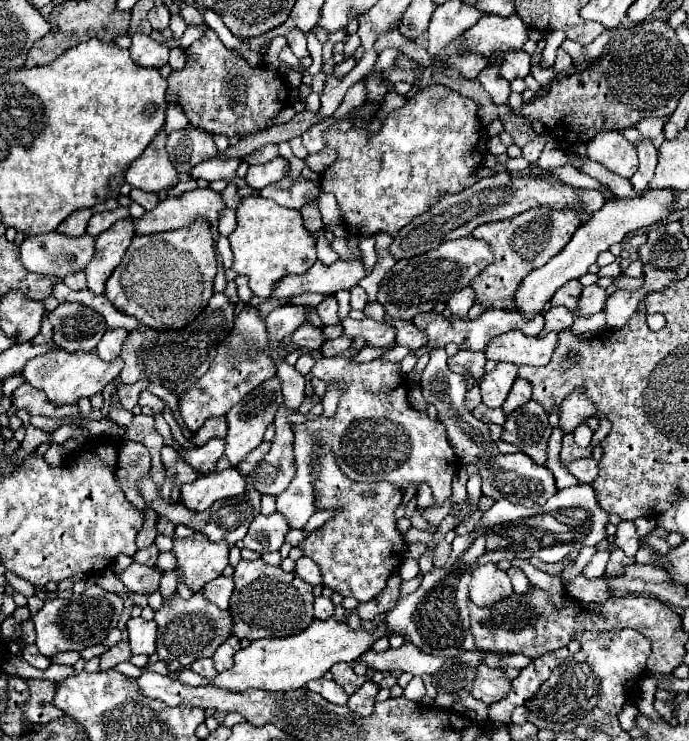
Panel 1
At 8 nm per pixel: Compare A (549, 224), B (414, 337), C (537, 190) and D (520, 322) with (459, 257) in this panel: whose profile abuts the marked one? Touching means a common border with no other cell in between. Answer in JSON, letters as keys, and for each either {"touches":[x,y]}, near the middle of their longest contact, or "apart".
{"A":{"touches":[492,256]},"B":{"touches":[400,319]},"C":{"touches":[434,248]},"D":{"touches":[421,313]}}

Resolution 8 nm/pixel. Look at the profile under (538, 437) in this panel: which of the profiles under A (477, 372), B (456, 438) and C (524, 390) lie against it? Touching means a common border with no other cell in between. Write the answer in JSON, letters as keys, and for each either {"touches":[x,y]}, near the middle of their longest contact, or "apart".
{"A":"apart","B":{"touches":[532,459]},"C":{"touches":[518,407]}}

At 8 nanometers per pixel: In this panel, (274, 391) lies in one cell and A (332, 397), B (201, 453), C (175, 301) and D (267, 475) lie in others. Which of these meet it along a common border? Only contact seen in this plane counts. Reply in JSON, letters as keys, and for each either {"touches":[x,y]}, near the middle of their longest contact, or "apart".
{"A":"apart","B":{"touches":[224,446]},"C":"apart","D":{"touches":[276,412]}}

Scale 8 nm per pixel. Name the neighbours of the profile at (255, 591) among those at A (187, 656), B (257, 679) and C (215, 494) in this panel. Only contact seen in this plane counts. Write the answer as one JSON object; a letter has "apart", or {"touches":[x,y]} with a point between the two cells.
{"A":{"touches":[232,620]},"B":{"touches":[284,636]},"C":"apart"}

